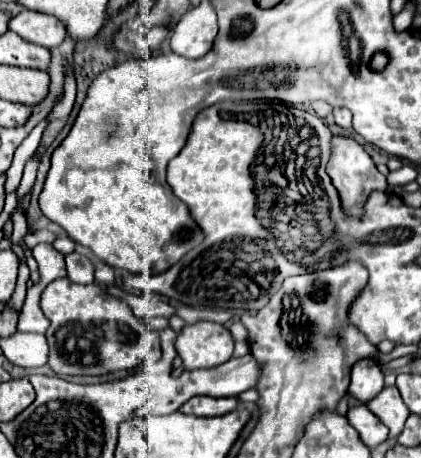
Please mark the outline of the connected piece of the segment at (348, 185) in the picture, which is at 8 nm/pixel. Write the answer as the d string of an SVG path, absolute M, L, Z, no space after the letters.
M334 136L332 144L334 144L332 160L326 166L326 172L332 178L332 184L340 194L340 204L342 204L344 212L348 216L360 218L364 214L364 204L366 204L370 192L384 190L384 188L388 187L386 176L376 170L376 164L374 164L374 172L372 172L372 158L358 142L350 140L350 138Z

